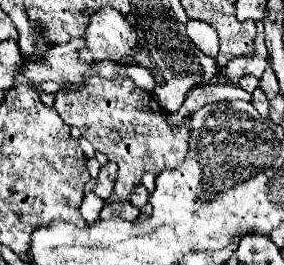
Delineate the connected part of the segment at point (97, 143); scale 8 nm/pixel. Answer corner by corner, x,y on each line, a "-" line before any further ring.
93,77
83,89
63,89
55,93
57,113
67,125
77,125
81,135
119,167
115,195
121,201
129,199
133,187
141,183
143,173
161,173
163,169
179,167
189,151
189,117
179,125
171,125
167,111
162,109
151,93
139,89
133,79

